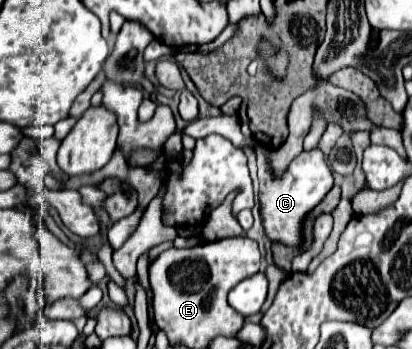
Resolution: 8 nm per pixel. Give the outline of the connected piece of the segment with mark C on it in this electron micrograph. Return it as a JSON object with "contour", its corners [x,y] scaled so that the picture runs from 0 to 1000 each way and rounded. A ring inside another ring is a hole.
{"contour":[[[624,413],[619,424],[624,441],[624,476],[629,476],[629,573],[633,573],[633,625],[643,665],[658,688],[701,699],[701,705],[726,705],[731,699],[731,642],[745,607],[769,590],[789,556],[808,533],[808,493],[774,424],[740,430],[731,436],[711,470],[701,470],[692,504],[682,516],[653,516],[653,493],[643,493],[643,447],[653,441],[648,424],[633,424]]]}

